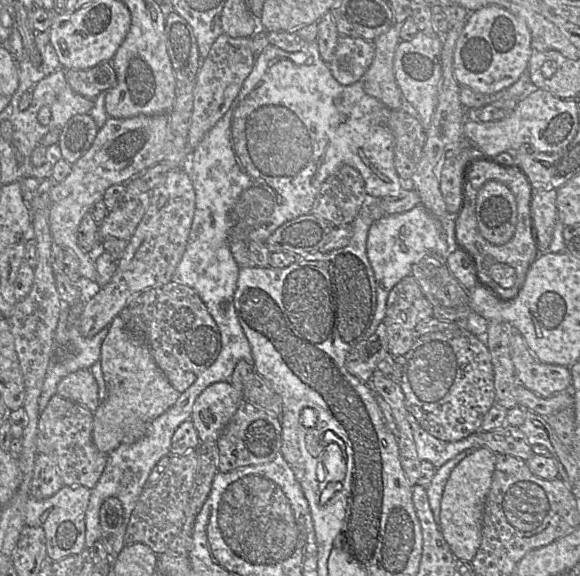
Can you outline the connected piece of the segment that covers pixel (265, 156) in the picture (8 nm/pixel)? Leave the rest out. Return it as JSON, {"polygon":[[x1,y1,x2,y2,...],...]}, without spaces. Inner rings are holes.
{"polygon":[[317,42,298,52,287,52,269,44,256,57,251,73,228,111,186,158,183,170,192,181,196,206,186,250,177,266,174,280,194,289,203,300,219,328,222,349,216,361,188,389,180,393,177,401,148,423,147,431,141,439,131,444,122,442,108,453,105,469,96,486,90,489,85,514,85,551,89,554,92,545,102,537,99,520,102,502,108,497,118,498,123,507,123,523,127,527,152,470,163,457,171,453,172,436,182,422,191,420,193,405,200,393,213,383,230,382,239,361,244,360,253,365,251,346,234,306,240,266,231,253,229,239,265,244,284,222,312,213,323,183,342,165,350,165,361,173,369,196,384,198,395,196,403,190,403,179,395,167,395,138,382,123,382,108,389,107,366,93,363,80,352,85,343,85,336,80,322,58]]}

